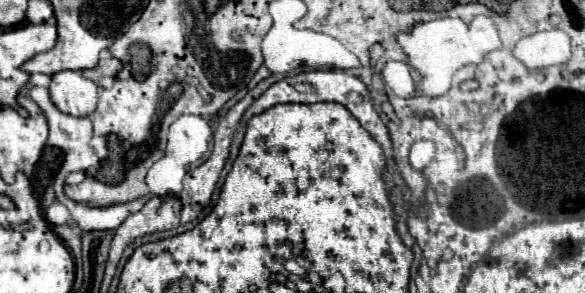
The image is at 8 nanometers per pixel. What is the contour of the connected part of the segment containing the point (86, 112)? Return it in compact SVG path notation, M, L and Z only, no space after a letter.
M62 70L58 74L52 76L52 84L50 84L50 96L52 102L56 104L56 108L64 114L70 116L90 116L96 110L96 102L98 102L98 86L84 78L82 72L72 72L72 70Z

